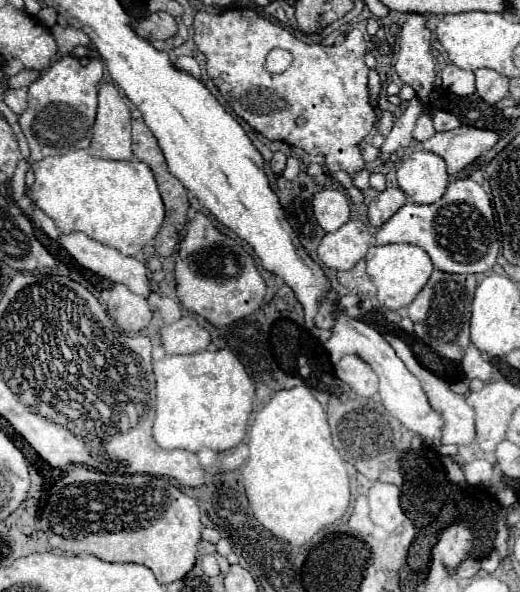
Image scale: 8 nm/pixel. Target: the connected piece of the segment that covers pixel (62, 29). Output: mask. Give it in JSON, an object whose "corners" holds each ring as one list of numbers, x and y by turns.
{"corners":[[55,24,51,28,51,34,53,34,53,38,57,40,57,46,59,46,59,52,53,58,53,62,59,60,59,58,63,58,63,56,67,56,79,44,85,44,85,46,91,44,91,40,87,38,87,34,83,34,83,30,73,28,73,26,59,26,59,24]]}

